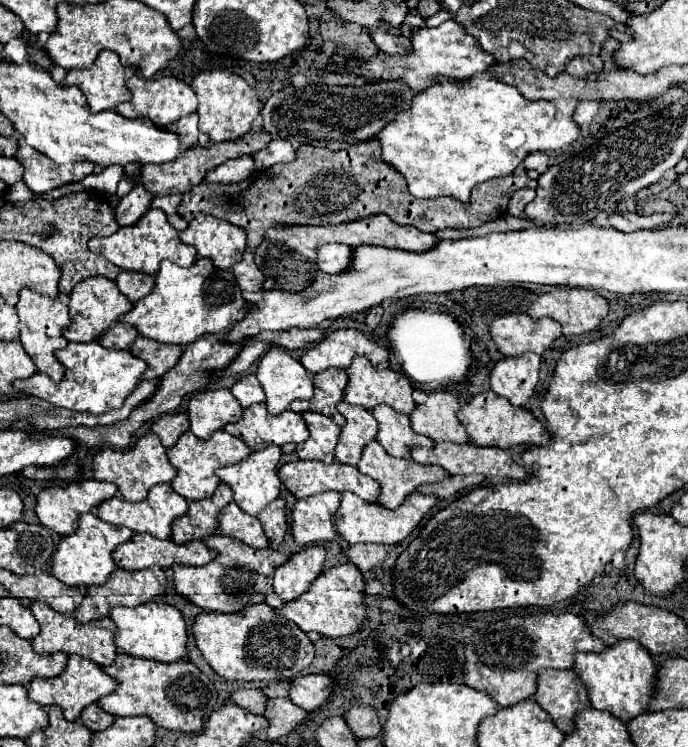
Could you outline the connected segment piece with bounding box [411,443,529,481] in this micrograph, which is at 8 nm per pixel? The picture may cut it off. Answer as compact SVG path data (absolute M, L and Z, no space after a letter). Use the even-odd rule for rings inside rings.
M435 443L435 449L423 449L423 447L413 447L411 449L413 459L427 459L421 463L431 463L439 465L451 475L467 475L467 473L479 473L483 477L501 477L501 479L515 479L515 481L525 481L529 475L525 473L523 467L519 467L509 451L503 451L499 447L479 447L479 445L455 445L455 443ZM429 459L441 459L441 461L429 461Z

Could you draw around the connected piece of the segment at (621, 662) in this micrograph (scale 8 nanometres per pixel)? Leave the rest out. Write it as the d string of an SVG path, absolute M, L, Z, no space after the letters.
M621 639L615 645L605 647L605 651L601 653L575 653L573 671L583 681L591 707L609 711L621 721L629 721L647 711L657 665L639 643L635 643L633 639Z

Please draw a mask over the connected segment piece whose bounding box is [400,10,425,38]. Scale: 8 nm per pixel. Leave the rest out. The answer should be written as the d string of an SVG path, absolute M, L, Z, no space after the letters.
M412 10L407 14L405 20L401 24L401 35L407 38L410 38L411 31L410 27L412 28L421 28L424 26L425 19L419 15L416 10Z

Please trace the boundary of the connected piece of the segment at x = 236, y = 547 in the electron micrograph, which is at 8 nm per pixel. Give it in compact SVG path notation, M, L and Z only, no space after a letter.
M211 535L205 539L205 545L217 553L215 559L203 567L173 565L173 583L175 593L201 609L217 613L237 613L249 605L261 603L261 599L273 591L273 571L283 565L283 561L287 561L287 557L275 549L251 549L249 545L243 545L241 541L225 535Z

